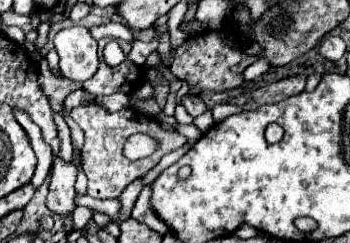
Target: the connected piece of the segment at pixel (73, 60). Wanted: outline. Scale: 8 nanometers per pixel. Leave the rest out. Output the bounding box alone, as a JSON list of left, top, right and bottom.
[54,25,98,81]

